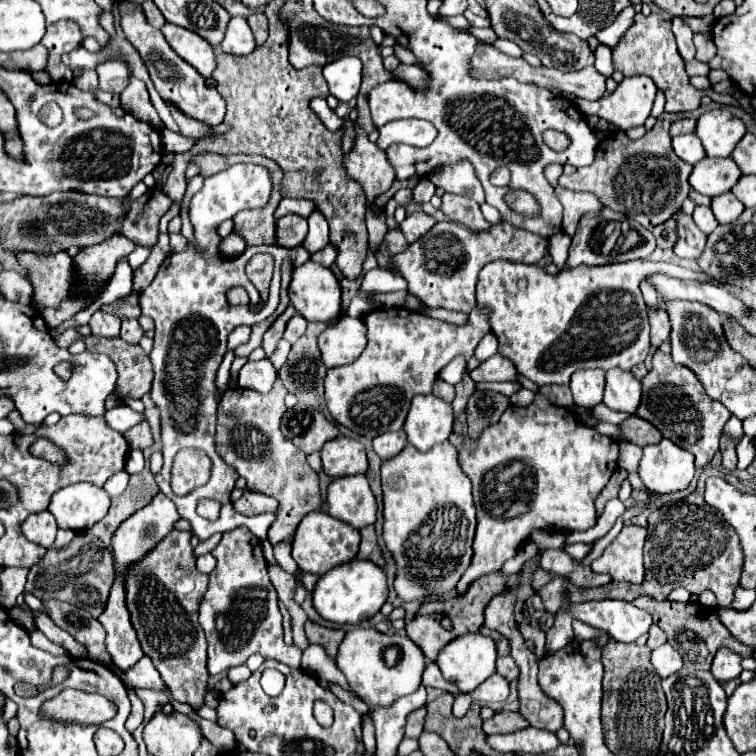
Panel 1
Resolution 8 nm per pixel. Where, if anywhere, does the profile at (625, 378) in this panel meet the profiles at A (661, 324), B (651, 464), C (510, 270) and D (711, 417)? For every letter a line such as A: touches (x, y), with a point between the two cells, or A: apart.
A: apart
B: apart
C: touches (618, 368)
D: touches (641, 396)

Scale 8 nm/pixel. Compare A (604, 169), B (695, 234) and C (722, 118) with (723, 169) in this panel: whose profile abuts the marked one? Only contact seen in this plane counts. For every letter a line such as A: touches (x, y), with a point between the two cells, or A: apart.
A: touches (688, 178)
B: apart
C: touches (717, 157)

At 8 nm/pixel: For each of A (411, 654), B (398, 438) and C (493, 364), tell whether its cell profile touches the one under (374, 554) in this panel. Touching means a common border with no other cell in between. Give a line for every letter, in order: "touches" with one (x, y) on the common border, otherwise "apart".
A: apart
B: apart
C: apart

